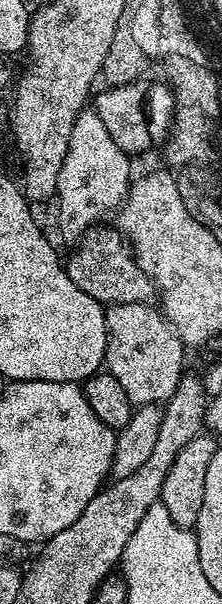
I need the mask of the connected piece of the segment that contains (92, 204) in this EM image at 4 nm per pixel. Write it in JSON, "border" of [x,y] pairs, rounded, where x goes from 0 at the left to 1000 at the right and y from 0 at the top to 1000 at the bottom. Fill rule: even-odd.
{"border":[[[387,179],[369,182],[320,212],[320,232],[302,238],[302,258],[284,265],[284,278],[266,285],[266,305],[248,323],[257,334],[257,368],[275,373],[275,387],[315,397],[342,397],[396,381],[423,379],[441,371],[477,366],[473,359],[505,356],[563,333],[581,323],[581,305],[590,286],[581,288],[586,257],[545,250],[536,238],[500,232],[500,224],[482,220],[482,210],[464,207],[464,199],[446,199],[432,180]]]}

